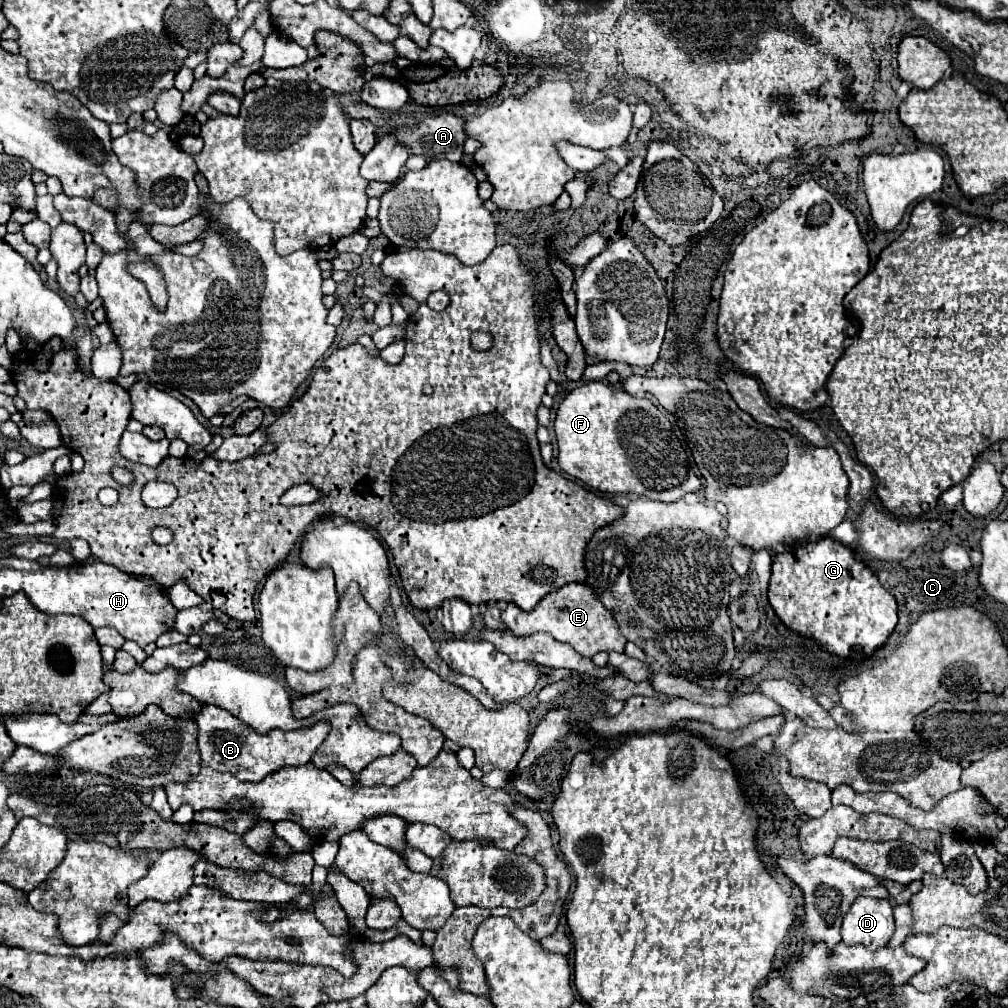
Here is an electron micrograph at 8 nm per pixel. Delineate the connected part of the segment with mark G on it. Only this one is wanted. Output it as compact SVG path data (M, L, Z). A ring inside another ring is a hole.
M830 536L772 554L768 600L790 630L818 640L840 658L870 656L888 640L898 622L894 596L852 548Z

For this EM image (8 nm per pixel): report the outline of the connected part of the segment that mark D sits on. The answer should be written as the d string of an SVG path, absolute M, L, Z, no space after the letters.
M866 896L856 898L844 916L840 934L844 944L864 944L868 950L886 946L894 934L892 904Z

